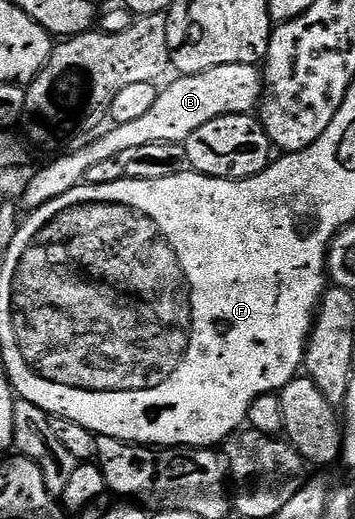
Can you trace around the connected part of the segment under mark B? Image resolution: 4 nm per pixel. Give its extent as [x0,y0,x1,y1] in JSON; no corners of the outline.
[19,64,263,211]

